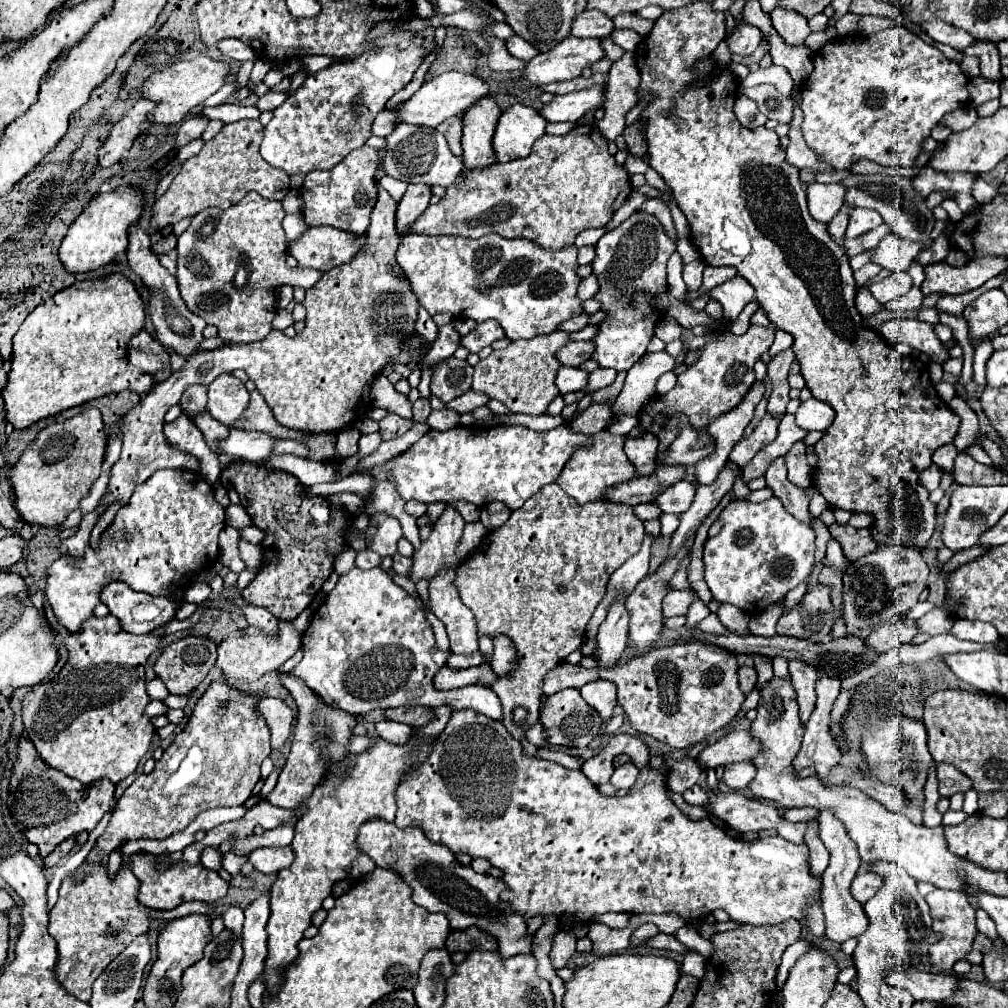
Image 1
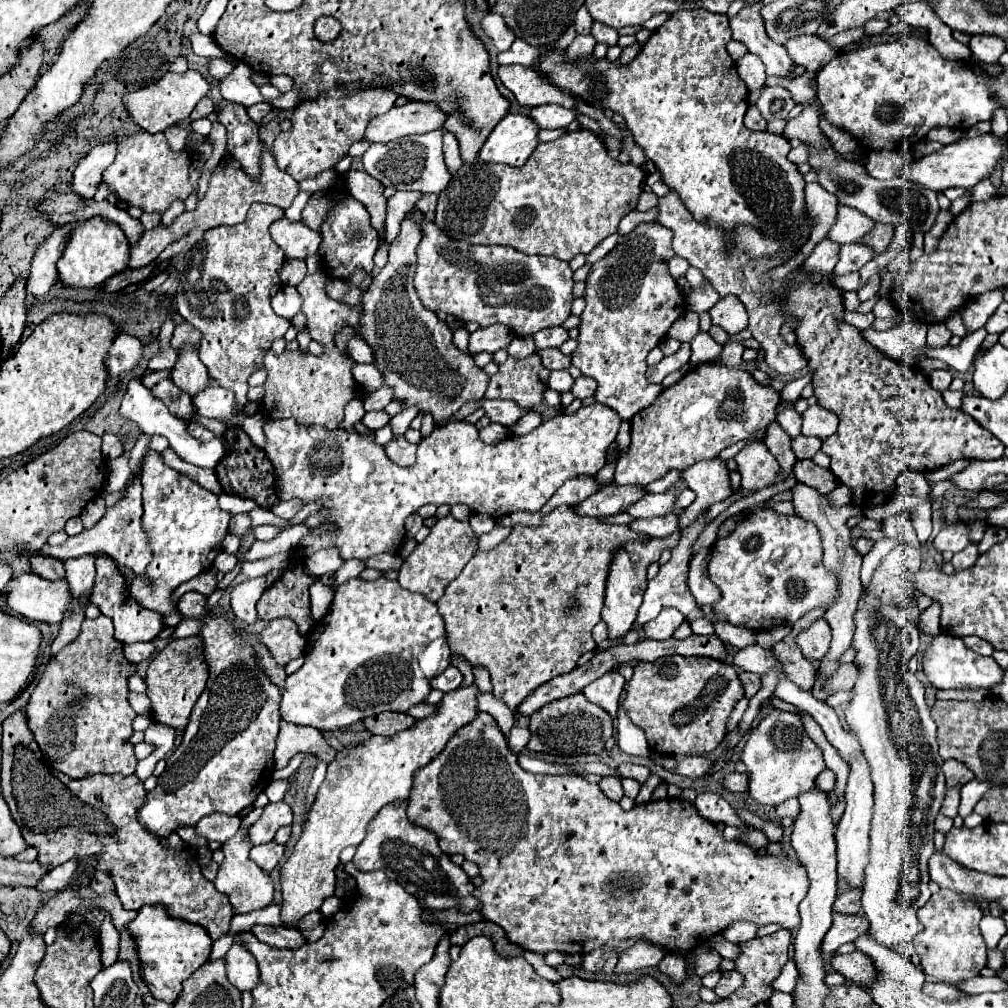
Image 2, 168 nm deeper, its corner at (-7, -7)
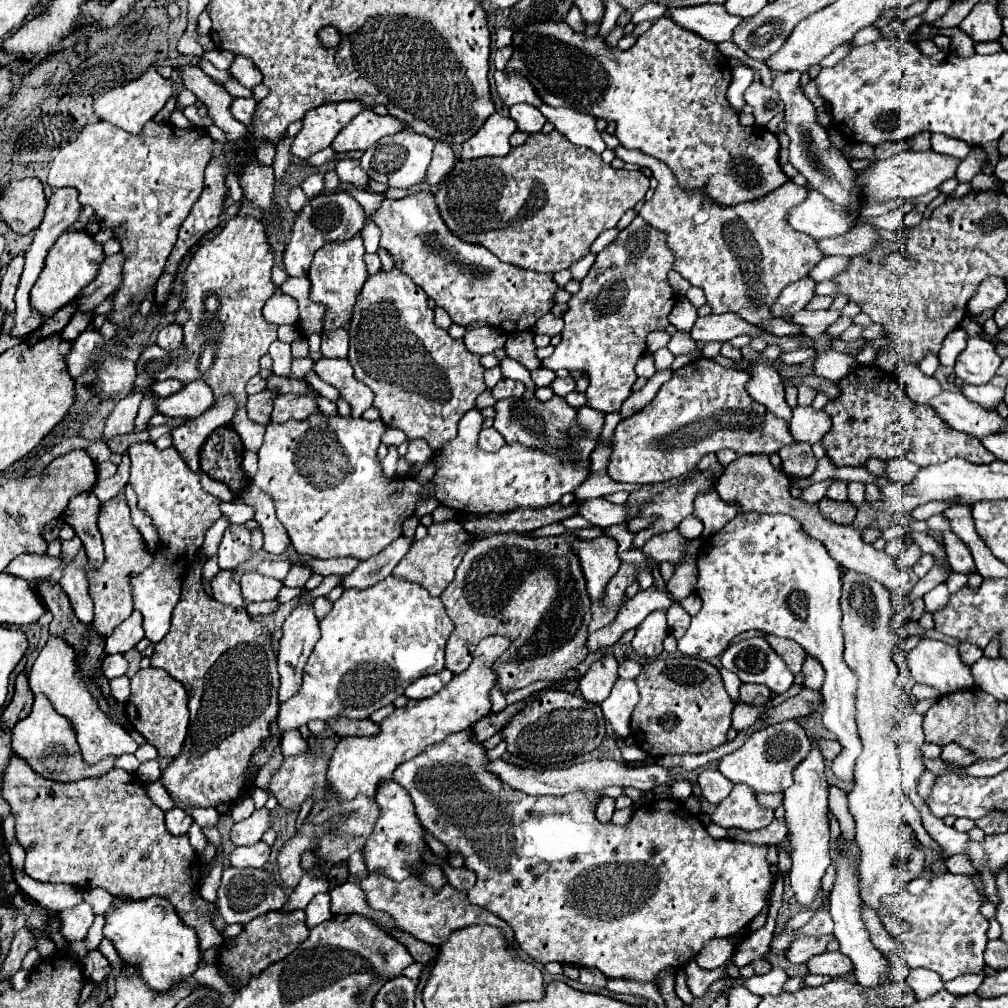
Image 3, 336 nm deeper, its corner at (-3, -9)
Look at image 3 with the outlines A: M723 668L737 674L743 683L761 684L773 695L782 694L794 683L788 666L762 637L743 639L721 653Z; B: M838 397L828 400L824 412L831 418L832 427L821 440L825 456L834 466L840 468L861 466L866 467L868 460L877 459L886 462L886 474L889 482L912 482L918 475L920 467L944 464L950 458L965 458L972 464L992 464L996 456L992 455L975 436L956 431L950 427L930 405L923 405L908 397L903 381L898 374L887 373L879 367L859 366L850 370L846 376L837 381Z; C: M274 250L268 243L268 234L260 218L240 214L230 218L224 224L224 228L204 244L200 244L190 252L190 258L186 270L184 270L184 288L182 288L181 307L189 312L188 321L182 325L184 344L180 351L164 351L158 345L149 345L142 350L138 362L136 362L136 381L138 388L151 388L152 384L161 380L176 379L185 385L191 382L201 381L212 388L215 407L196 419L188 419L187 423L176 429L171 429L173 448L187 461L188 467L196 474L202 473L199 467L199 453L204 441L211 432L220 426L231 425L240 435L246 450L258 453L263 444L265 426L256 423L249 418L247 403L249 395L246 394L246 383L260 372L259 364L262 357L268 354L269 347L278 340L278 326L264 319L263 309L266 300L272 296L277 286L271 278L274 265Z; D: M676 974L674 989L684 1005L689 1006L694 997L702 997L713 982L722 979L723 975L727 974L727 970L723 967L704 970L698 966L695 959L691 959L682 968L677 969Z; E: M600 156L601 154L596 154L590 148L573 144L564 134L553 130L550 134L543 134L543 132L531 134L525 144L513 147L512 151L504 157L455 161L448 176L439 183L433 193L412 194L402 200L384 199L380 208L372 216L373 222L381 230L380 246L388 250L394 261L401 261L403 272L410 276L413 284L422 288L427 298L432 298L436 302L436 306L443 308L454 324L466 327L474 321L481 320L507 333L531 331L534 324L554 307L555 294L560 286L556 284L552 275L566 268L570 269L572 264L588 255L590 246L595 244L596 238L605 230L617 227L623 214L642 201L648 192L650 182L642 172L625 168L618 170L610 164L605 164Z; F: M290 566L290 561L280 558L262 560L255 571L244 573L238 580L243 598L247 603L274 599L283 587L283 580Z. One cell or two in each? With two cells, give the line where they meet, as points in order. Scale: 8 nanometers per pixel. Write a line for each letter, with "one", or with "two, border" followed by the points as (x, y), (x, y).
A: one
B: two, border (886, 462), (889, 459), (903, 455), (919, 467)
C: two, border (216, 402), (219, 399), (229, 398), (234, 404), (232, 417), (228, 421), (229, 424)
D: two, border (682, 967), (685, 975), (685, 987), (694, 996)
E: two, border (434, 192), (440, 218), (453, 233), (465, 241), (483, 245), (502, 261), (552, 274)
F: two, border (254, 571), (273, 576), (282, 581)

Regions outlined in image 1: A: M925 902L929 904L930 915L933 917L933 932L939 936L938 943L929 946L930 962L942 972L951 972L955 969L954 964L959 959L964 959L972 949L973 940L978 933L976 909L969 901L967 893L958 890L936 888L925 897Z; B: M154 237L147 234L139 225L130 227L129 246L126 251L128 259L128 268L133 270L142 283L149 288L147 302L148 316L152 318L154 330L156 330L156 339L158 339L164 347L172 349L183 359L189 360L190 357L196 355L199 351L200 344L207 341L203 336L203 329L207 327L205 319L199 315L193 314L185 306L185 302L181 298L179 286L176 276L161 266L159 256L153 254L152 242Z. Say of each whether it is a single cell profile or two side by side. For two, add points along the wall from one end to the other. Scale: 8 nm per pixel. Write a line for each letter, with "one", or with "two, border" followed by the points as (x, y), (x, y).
A: one
B: one

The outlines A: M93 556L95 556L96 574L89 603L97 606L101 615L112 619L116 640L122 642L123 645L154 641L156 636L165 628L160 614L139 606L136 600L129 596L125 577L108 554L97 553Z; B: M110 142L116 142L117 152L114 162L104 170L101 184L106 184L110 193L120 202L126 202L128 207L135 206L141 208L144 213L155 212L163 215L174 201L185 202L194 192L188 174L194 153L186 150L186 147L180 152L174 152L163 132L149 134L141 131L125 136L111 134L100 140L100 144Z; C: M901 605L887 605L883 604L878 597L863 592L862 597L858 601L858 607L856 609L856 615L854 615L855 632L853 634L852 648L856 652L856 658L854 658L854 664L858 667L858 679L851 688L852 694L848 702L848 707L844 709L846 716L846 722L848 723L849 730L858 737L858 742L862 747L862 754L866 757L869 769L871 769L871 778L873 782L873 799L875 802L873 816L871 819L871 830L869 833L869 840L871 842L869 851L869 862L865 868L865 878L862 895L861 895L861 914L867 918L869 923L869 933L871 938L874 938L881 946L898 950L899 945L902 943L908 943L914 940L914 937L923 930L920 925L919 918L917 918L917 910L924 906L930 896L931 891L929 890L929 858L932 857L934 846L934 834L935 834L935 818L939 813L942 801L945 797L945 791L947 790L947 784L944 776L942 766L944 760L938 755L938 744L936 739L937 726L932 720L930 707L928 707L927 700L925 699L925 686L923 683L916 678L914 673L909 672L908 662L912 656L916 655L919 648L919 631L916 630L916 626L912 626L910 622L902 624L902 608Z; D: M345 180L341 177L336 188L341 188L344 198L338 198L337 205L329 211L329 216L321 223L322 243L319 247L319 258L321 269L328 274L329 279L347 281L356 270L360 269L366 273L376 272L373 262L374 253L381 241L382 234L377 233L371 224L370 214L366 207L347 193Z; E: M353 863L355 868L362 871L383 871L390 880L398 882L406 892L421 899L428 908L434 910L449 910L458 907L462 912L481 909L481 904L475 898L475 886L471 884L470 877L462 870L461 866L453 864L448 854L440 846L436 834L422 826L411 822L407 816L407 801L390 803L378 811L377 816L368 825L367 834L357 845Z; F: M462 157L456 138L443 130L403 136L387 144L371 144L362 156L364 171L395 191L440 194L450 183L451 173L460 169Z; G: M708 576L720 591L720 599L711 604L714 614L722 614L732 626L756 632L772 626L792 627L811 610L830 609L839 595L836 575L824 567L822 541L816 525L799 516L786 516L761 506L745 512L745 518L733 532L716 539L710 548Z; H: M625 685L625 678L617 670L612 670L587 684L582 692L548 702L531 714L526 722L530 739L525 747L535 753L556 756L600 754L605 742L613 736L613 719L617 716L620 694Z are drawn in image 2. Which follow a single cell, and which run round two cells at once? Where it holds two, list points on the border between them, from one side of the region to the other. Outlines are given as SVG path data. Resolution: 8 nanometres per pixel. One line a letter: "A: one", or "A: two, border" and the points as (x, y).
A: one
B: one
C: one
D: one
E: one
F: two, border (444, 132), (442, 134), (443, 161), (451, 172)
G: one
H: two, border (582, 691), (590, 701), (600, 705), (613, 718)

